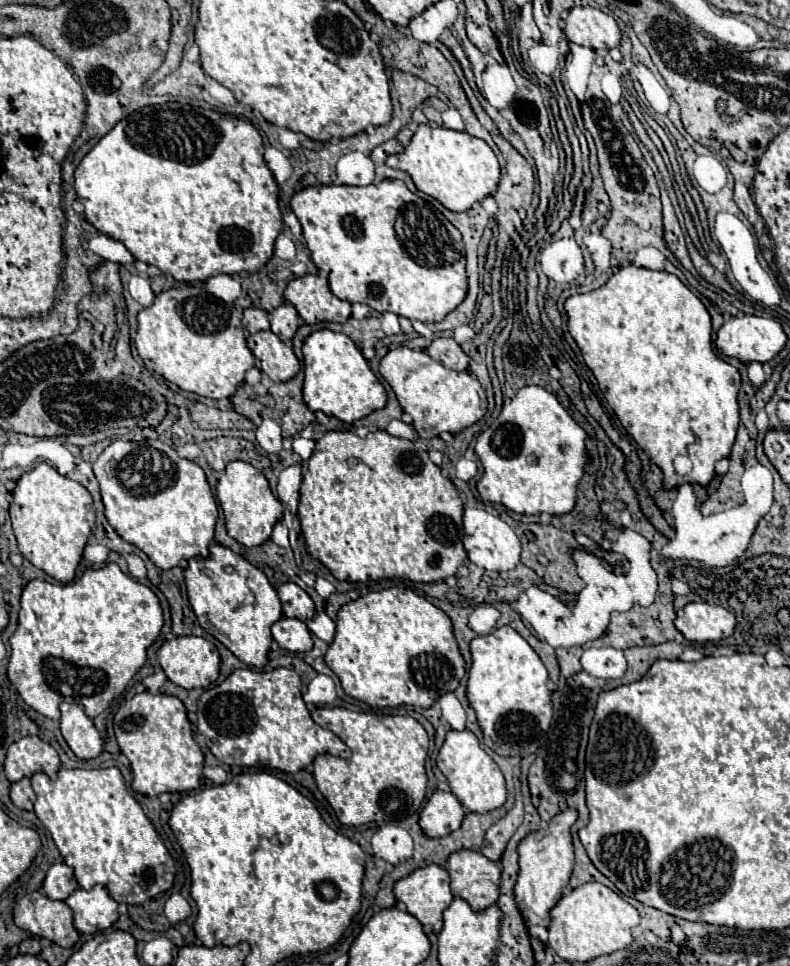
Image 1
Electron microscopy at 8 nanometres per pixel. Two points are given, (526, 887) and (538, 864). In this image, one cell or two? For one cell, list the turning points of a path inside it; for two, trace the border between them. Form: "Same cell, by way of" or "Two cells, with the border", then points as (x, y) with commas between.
Same cell, by way of (525, 884)

